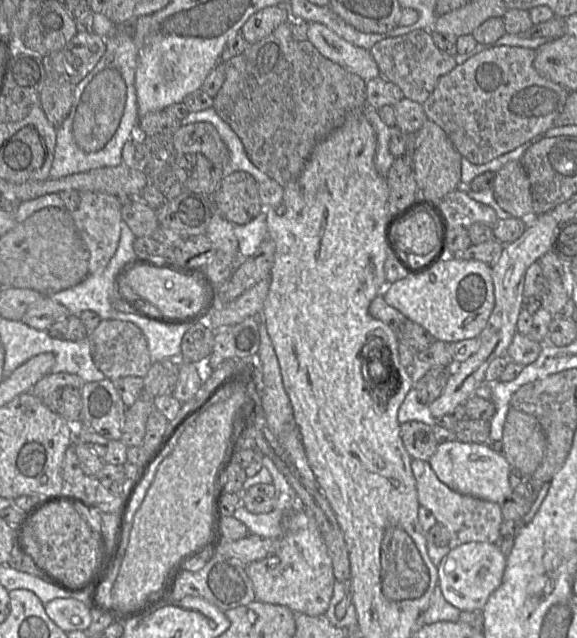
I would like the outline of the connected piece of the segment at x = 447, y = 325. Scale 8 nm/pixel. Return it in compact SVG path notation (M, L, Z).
M446 257L420 275L409 275L381 291L385 302L421 325L437 341L459 342L478 337L495 305L492 267L477 260Z

